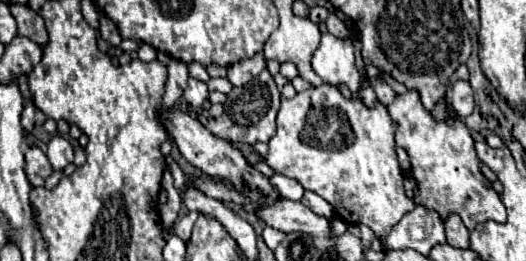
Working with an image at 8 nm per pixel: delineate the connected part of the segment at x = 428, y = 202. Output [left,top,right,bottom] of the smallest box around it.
[388,92,506,232]

